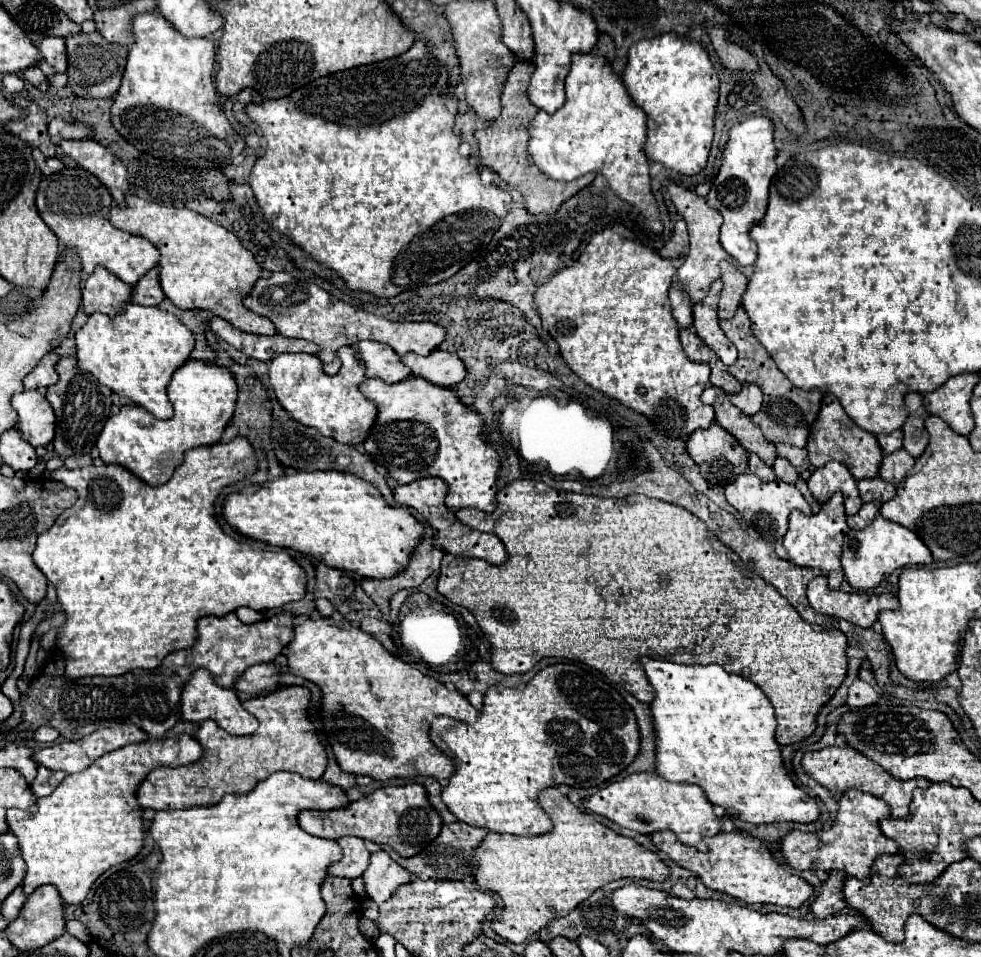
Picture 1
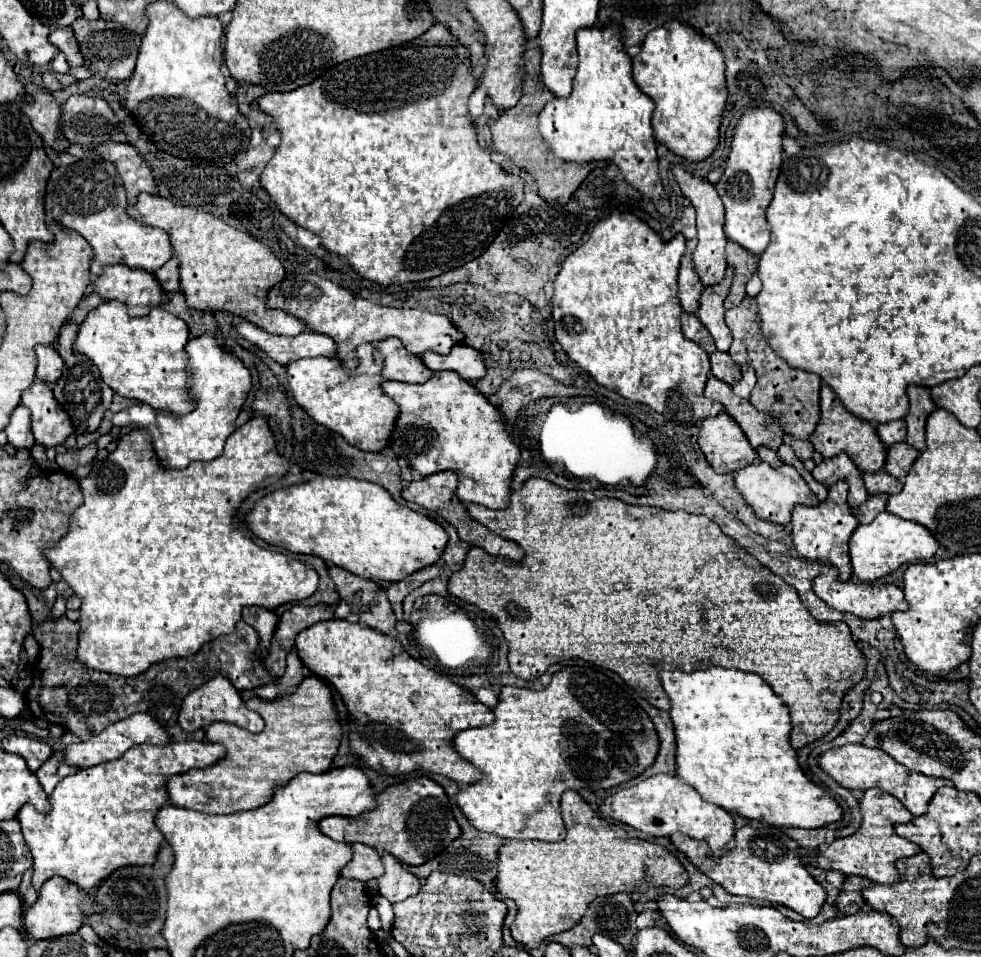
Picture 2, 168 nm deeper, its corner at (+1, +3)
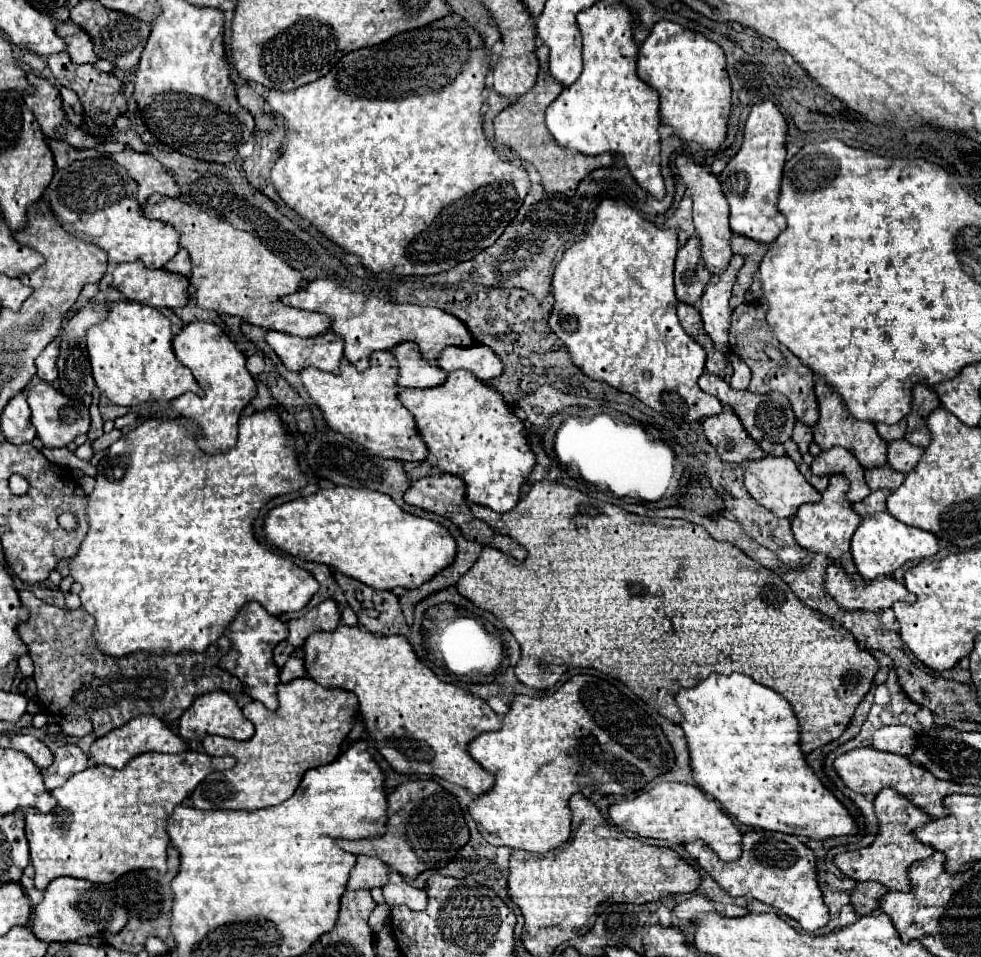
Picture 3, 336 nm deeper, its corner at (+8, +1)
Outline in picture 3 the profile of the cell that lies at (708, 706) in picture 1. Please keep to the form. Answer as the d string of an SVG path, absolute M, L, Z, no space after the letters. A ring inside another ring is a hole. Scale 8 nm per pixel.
M712 673L696 687L680 689L676 703L684 715L680 727L688 739L690 765L696 783L740 823L754 829L804 835L810 839L828 839L858 833L850 811L836 799L834 793L822 785L818 775L808 767L806 755L800 749L798 719L790 703L780 693L758 685L754 679L742 673L732 673L728 677Z

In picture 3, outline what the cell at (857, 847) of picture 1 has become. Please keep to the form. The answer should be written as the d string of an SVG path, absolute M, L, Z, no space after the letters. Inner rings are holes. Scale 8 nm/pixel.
M882 789L874 799L874 807L876 807L876 815L880 821L880 833L874 845L860 849L860 851L840 853L834 857L834 863L850 879L876 881L876 883L886 885L890 891L910 891L912 889L912 883L908 879L910 865L934 853L934 847L924 845L922 841L914 839L912 833L914 829L926 825L932 819L930 815L926 815L926 811L922 811L922 807L912 807L910 799L906 799L904 795L898 795L892 789Z

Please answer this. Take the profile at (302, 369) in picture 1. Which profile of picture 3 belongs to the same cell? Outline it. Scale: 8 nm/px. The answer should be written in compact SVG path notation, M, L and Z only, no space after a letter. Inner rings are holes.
M390 351L372 353L370 367L366 371L354 369L344 359L338 375L306 367L302 369L300 379L334 431L380 457L398 461L424 461L428 457L428 447L418 435L414 415L398 399L398 363L394 363L394 355L390 355Z

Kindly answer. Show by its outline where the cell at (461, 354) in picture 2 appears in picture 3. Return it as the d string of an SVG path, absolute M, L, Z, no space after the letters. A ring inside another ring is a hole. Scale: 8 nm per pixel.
M486 345L446 347L436 365L448 373L454 369L470 369L484 383L496 379L504 371L498 355L494 355L494 351L490 351Z

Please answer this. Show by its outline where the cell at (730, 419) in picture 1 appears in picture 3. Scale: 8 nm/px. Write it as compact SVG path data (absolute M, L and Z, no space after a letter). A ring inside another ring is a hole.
M708 371L702 373L702 377L698 379L698 385L704 393L710 393L710 395L718 397L722 403L730 405L736 411L736 415L740 417L740 421L746 427L748 435L756 443L760 443L762 439L766 439L770 443L784 443L792 437L796 417L794 417L794 411L790 407L790 401L782 393L764 393L764 395L760 395L760 393L750 393L750 391L736 391L722 377L718 377L714 373L708 373Z

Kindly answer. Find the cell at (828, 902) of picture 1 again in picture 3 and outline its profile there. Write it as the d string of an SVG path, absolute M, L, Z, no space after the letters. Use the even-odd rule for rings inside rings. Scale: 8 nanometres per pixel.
M866 881L866 883L858 883L858 887L854 889L852 897L850 897L850 905L856 909L856 913L862 915L870 915L874 911L880 909L880 899L888 893L888 889L884 885L878 885L874 881Z

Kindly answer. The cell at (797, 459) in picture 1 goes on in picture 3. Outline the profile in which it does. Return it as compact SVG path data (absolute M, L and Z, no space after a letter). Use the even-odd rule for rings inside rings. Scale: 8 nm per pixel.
M796 421L792 439L798 443L800 453L806 453L806 451L808 451L808 445L810 445L812 439L814 439L814 437L812 437L812 427L810 427L810 425L804 425L802 421Z

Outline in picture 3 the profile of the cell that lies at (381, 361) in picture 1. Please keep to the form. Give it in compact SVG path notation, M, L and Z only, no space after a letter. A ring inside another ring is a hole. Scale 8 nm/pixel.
M400 343L392 349L398 365L400 365L400 387L410 389L430 389L438 387L446 381L446 375L438 365L422 359L416 343Z

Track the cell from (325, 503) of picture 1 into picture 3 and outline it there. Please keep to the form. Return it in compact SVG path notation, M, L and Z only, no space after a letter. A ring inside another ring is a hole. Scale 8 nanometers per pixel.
M354 487L320 489L314 495L278 505L266 515L264 533L270 545L304 561L336 567L340 573L354 577L378 591L384 589L392 591L396 587L416 589L422 583L430 581L434 575L438 575L442 569L450 567L456 559L456 541L446 527L430 519L406 513L388 495L372 489L354 489Z

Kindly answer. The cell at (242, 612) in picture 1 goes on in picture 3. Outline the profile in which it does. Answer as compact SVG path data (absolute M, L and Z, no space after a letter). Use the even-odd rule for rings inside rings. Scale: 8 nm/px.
M250 601L230 621L224 635L230 639L232 651L228 651L226 659L222 659L222 667L226 667L226 671L230 671L230 675L234 675L242 681L244 693L248 697L252 697L254 701L266 703L266 707L272 711L278 709L276 685L280 683L280 679L278 679L280 669L274 663L274 647L282 639L286 639L286 623L282 623L278 617L274 617L266 609L262 609L260 603Z

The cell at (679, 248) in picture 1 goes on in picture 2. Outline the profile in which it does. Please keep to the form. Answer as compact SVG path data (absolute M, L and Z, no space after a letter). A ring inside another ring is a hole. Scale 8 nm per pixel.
M687 205L687 207L683 209L681 219L675 221L675 223L663 233L663 237L669 239L669 237L673 237L675 233L685 235L685 239L687 239L687 241L691 239L691 243L695 241L695 209L693 209L691 205Z

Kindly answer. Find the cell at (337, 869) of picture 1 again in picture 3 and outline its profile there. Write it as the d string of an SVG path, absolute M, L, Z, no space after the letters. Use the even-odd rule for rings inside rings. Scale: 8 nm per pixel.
M358 857L356 867L350 873L350 881L348 881L348 889L374 889L374 887L384 887L388 883L388 873L390 867L386 867L386 863L382 863L378 857Z

